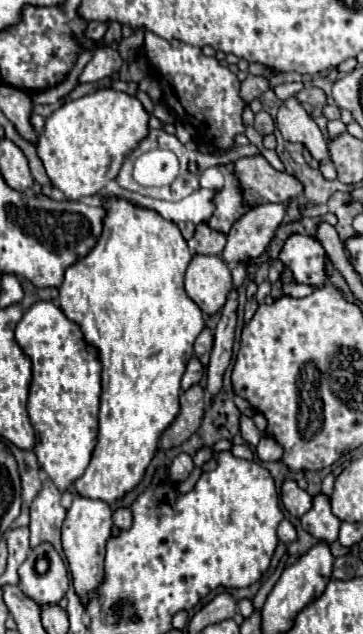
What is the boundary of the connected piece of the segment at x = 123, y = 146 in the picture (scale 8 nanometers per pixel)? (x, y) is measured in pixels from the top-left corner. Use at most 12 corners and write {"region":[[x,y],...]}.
{"region":[[102,88],[46,118],[36,152],[68,200],[98,194],[146,136]]}

